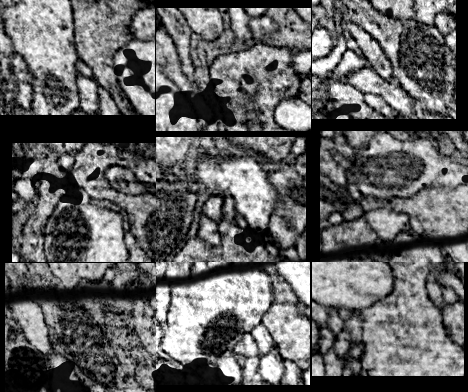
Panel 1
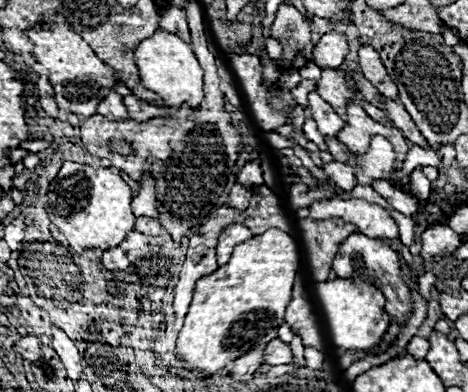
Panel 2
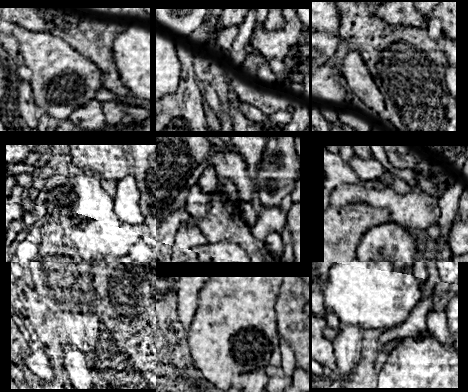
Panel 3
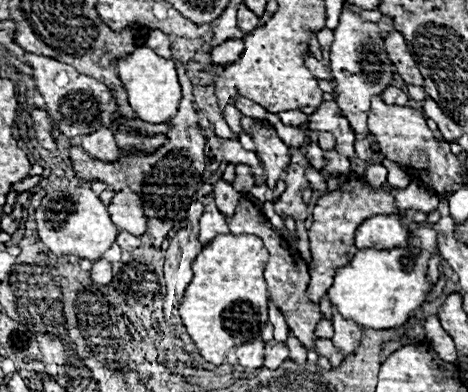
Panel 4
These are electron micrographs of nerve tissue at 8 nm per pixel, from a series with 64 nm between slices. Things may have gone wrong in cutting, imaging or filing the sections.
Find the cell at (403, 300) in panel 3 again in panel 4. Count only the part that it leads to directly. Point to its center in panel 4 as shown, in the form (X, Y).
(379, 289)

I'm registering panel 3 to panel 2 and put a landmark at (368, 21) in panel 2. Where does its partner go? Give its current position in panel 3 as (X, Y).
(350, 21)

